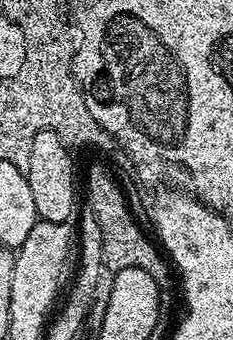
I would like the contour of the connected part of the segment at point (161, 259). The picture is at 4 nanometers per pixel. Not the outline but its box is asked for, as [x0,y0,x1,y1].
[83,162,175,301]

